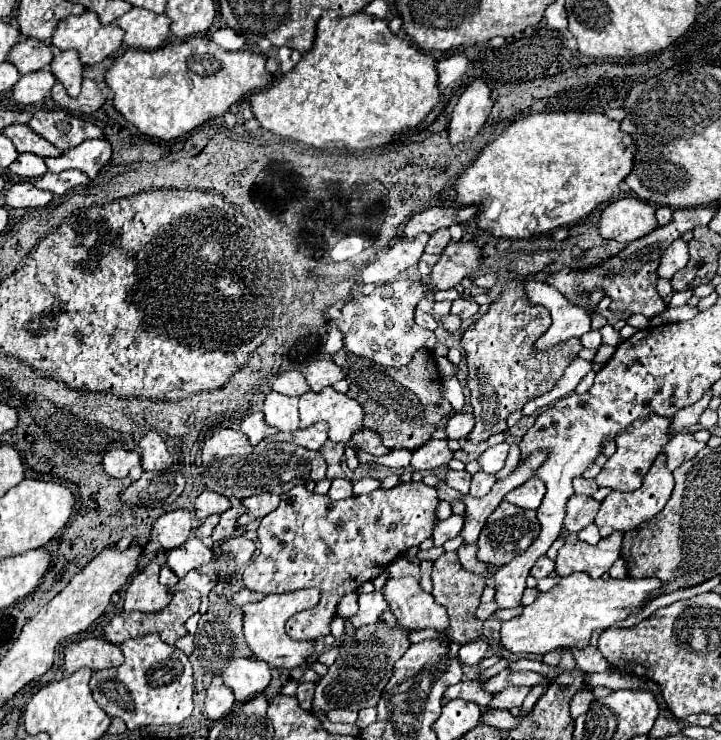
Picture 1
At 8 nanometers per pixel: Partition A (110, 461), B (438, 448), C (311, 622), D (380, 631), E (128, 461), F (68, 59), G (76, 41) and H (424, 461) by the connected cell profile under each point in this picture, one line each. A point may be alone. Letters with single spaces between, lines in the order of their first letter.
A E
B H
C
D
F
G

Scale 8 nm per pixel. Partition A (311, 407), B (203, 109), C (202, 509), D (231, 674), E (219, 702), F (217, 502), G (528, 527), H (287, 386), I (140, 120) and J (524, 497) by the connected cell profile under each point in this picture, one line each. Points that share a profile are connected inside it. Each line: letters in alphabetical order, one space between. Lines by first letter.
A
B I
C F
D
E
G
H
J

